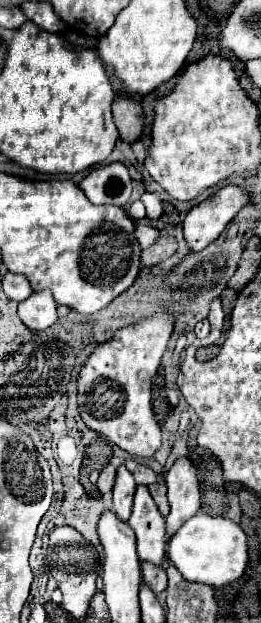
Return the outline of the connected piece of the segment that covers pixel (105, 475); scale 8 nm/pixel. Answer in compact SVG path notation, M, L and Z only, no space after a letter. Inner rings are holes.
M110 463L100 471L98 481L96 481L96 489L98 489L100 493L112 491L112 485L114 485L114 471L116 471L116 467L110 465Z

